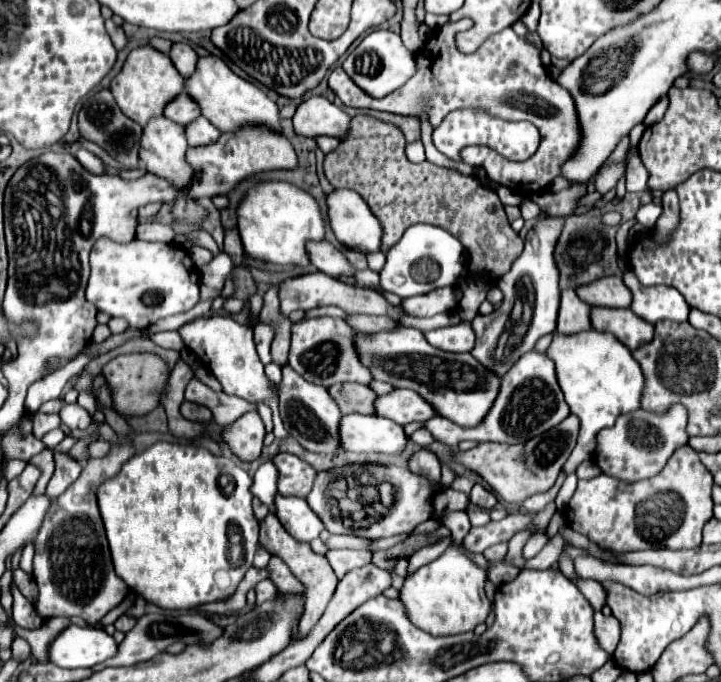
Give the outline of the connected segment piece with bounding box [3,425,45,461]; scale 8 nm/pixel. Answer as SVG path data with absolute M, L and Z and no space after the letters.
M19 425L17 429L13 429L13 433L5 433L5 445L3 445L3 453L5 457L11 457L11 459L25 459L29 461L33 455L41 453L45 449L45 445L35 439L33 435L29 437L21 437L19 433Z

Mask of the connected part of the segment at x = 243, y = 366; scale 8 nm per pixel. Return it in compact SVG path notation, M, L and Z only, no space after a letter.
M213 315L205 319L195 319L191 323L185 323L179 329L179 335L189 351L193 351L199 361L219 379L223 385L223 391L227 395L241 397L249 403L259 403L265 401L273 409L273 435L277 439L289 437L287 429L283 429L283 420L279 413L279 399L271 391L269 379L263 371L263 363L259 361L257 349L255 349L255 339L253 339L253 327L251 325L241 325L235 319L227 315Z

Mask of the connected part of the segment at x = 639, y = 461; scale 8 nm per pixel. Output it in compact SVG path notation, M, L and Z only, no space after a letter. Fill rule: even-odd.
M673 405L665 415L651 415L639 409L637 413L629 413L629 417L619 417L613 427L603 429L597 435L595 463L613 477L621 477L625 481L639 481L645 477L653 477L657 471L665 467L677 445L685 445L689 435L685 433L687 413L681 405Z

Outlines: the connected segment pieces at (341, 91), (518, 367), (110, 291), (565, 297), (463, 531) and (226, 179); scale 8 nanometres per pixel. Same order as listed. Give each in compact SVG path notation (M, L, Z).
M465 17L457 23L443 25L439 31L435 31L435 35L427 43L427 51L433 57L431 65L421 67L409 83L405 83L401 89L389 93L383 99L369 97L365 91L361 91L339 65L329 75L329 87L347 107L379 109L415 117L419 117L419 113L427 107L429 121L433 127L437 127L447 113L461 107L483 107L489 113L507 121L531 121L541 133L541 145L539 151L527 161L515 163L503 159L501 155L493 153L493 149L485 147L465 147L461 151L461 157L467 165L485 169L491 181L505 185L515 193L521 193L523 197L529 197L545 189L555 177L561 175L563 163L575 155L581 143L583 133L575 101L569 95L569 91L565 91L561 85L557 85L557 81L553 81L547 75L541 63L541 49L527 37L519 37L511 27L491 35L477 51L461 53L457 49L455 35L471 27L473 21Z
M531 349L529 353L521 355L511 369L503 375L501 379L501 393L489 411L489 417L473 427L465 429L449 421L447 417L431 417L425 421L425 429L435 437L435 441L445 443L449 447L457 447L459 441L463 439L473 439L473 441L501 441L501 443L525 443L527 439L541 435L555 425L559 425L565 417L569 415L569 407L563 401L563 391L559 389L557 383L557 373L555 373L555 363L545 357L545 353L537 353Z
M101 237L91 251L87 301L111 317L127 319L129 327L147 329L159 319L191 311L199 303L199 273L183 247L141 239L123 245Z
M565 289L561 293L561 307L559 307L559 319L557 319L557 333L561 335L573 335L581 331L589 331L591 327L591 307L585 305L573 289Z
M466 511L449 512L442 523L450 529L452 538L464 538L471 529Z
M245 129L245 133L223 133L217 143L205 147L193 147L187 153L189 163L197 169L197 181L193 183L193 197L215 197L227 195L241 181L251 175L259 175L265 171L277 169L297 169L297 153L287 137L277 133L265 133L265 129Z

